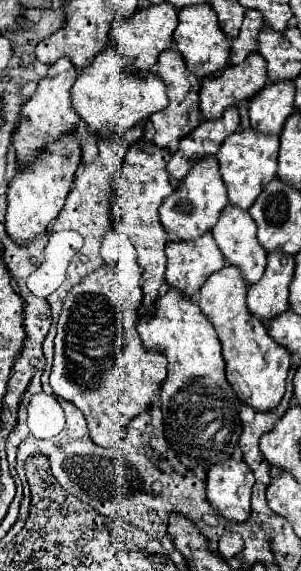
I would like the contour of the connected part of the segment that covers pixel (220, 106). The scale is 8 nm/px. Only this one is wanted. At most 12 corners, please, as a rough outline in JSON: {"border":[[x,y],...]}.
{"border":[[252,53],[242,65],[202,79],[200,111],[220,119],[268,81]]}

